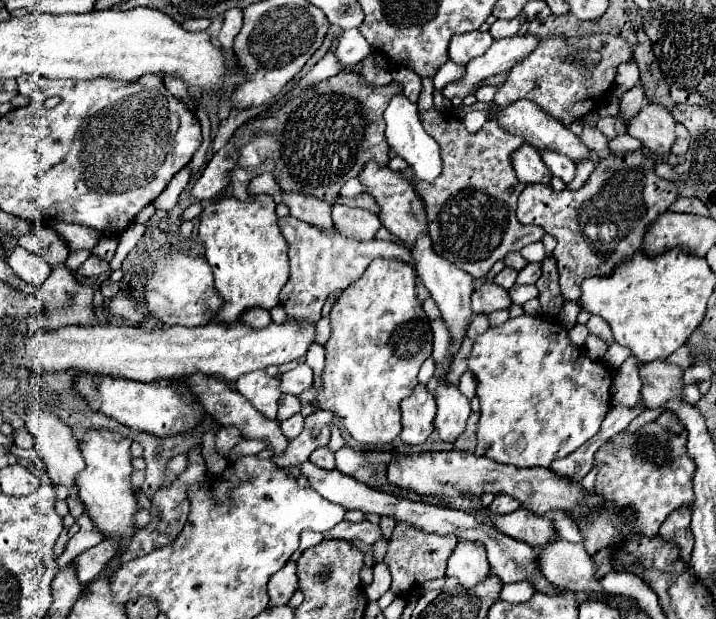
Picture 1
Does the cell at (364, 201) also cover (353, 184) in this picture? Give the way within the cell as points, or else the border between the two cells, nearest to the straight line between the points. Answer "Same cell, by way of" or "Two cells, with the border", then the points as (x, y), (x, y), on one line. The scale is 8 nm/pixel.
Two cells, with the border (339, 196), (354, 198), (358, 195), (367, 194)

